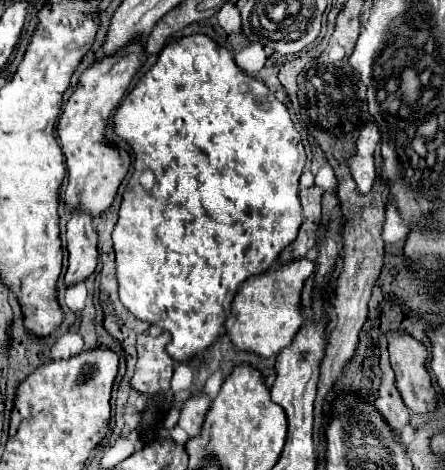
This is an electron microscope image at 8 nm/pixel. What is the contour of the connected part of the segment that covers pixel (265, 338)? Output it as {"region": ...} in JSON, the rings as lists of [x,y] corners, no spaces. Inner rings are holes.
{"region":[[[300,260],[300,264],[288,264],[288,268],[270,268],[268,272],[248,278],[236,300],[232,302],[232,314],[224,322],[226,334],[238,352],[252,352],[262,358],[276,356],[282,348],[292,344],[302,318],[300,318],[300,288],[304,280],[314,272],[312,260]]]}

